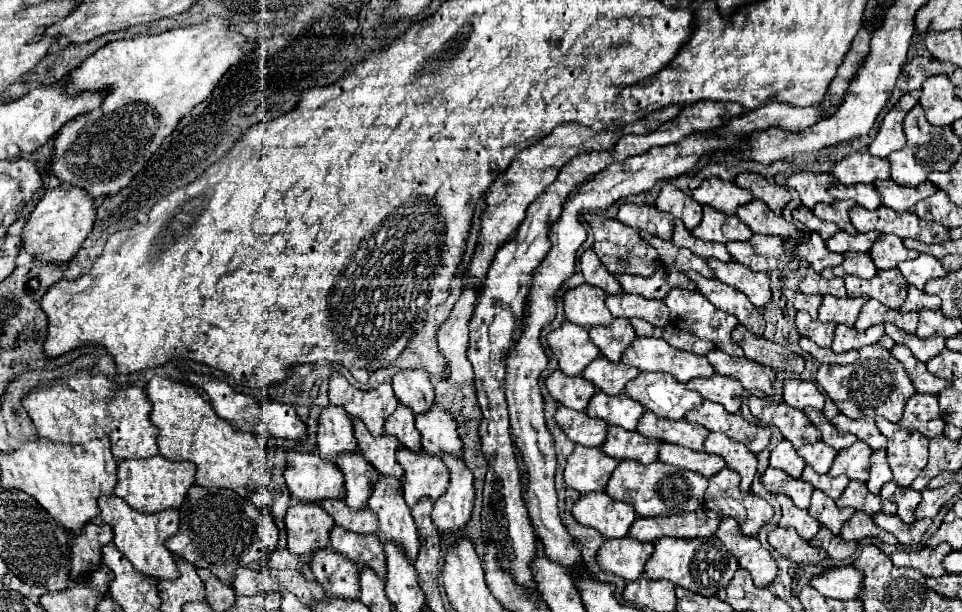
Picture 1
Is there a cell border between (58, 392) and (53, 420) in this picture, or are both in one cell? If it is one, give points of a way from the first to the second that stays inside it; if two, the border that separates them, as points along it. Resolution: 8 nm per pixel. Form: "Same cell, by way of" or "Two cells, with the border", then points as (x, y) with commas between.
Same cell, by way of (48, 418)

